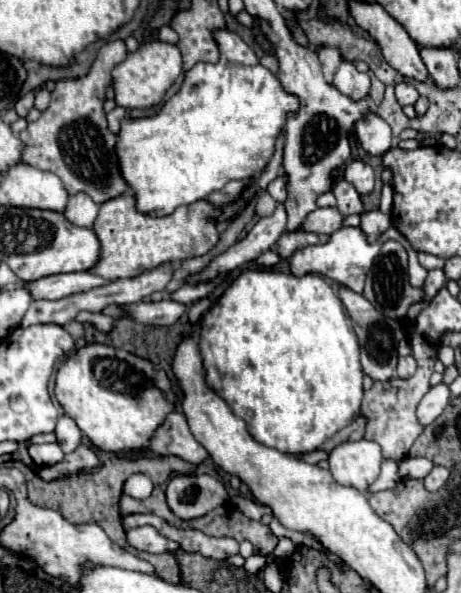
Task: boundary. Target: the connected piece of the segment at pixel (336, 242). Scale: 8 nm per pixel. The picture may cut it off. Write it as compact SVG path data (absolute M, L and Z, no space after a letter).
M343 226L339 232L333 232L329 236L329 240L325 244L315 244L315 246L305 246L305 248L299 248L297 252L293 252L293 256L289 258L289 264L291 264L291 272L295 276L303 276L303 274L309 274L309 272L315 272L315 274L321 274L321 276L327 276L355 292L361 292L363 290L363 282L365 282L365 274L369 272L375 256L377 256L377 250L381 250L381 246L387 242L387 240L397 240L399 244L403 244L403 248L407 250L409 254L409 282L415 286L415 288L421 288L425 278L427 278L427 270L417 262L417 250L409 244L409 240L395 228L387 228L375 242L369 242L367 240L367 234L361 230L361 228L351 228L351 226Z

